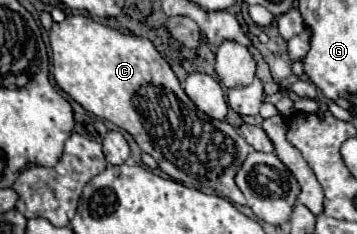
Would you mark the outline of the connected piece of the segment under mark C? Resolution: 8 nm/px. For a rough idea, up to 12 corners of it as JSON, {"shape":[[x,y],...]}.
{"shape":[[53,24],[55,82],[173,180],[245,204],[251,146],[151,40]]}

